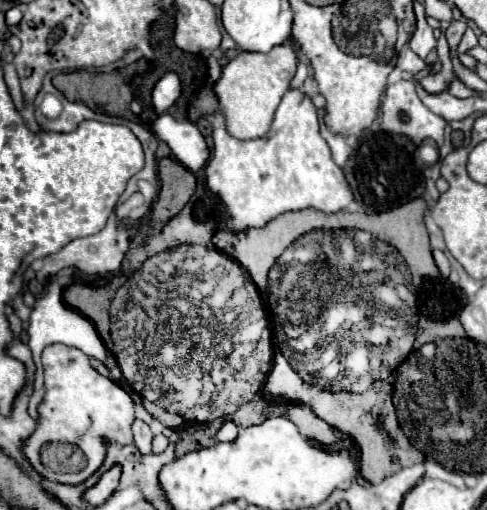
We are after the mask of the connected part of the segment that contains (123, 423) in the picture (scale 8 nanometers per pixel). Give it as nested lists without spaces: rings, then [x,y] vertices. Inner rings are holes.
[[[50,344],[48,348],[44,348],[42,352],[42,366],[44,366],[44,400],[38,406],[38,426],[36,430],[26,438],[24,442],[24,456],[28,458],[30,466],[42,474],[46,480],[52,482],[60,482],[60,484],[82,484],[86,478],[90,478],[104,462],[106,458],[106,444],[108,442],[120,442],[120,444],[132,444],[132,422],[134,422],[134,402],[128,396],[128,392],[124,392],[116,382],[108,380],[106,376],[98,374],[90,362],[88,356],[76,348],[68,348],[64,344]],[[46,442],[58,442],[58,444],[74,444],[82,450],[82,454],[86,456],[86,462],[76,462],[76,458],[72,454],[58,454],[56,458],[48,456],[46,464],[42,468],[42,460],[40,460],[40,448]]]

